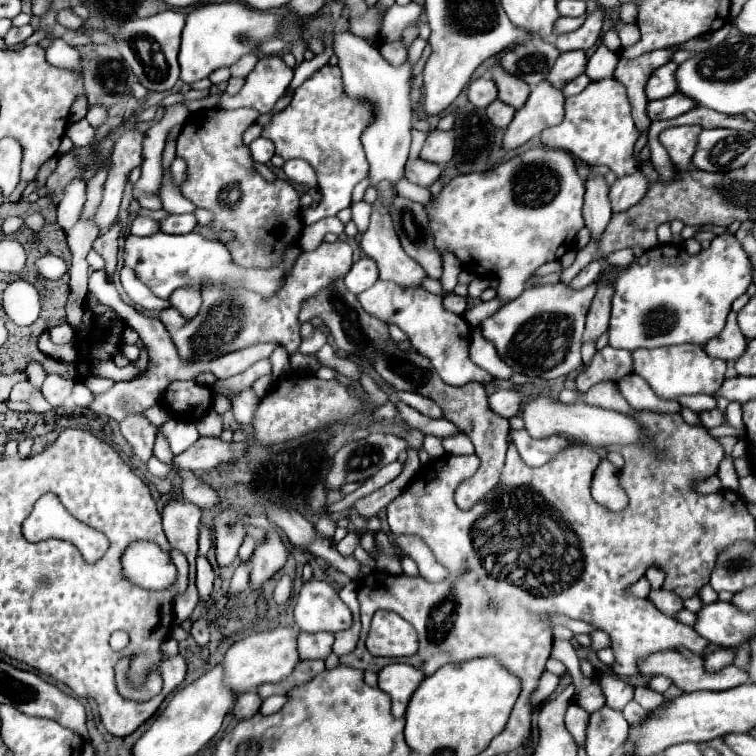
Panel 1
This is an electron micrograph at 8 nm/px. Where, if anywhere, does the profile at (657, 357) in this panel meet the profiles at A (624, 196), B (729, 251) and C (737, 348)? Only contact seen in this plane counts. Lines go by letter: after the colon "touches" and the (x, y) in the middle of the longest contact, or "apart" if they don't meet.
A: apart
B: touches (667, 345)
C: touches (712, 356)

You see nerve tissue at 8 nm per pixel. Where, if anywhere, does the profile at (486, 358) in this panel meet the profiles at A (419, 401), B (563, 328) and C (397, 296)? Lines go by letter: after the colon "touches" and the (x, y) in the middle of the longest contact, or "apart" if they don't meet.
A: apart
B: touches (496, 350)
C: touches (473, 360)

